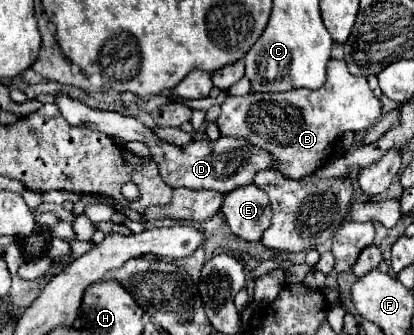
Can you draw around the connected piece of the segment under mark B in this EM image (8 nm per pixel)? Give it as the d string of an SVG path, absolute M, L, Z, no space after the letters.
M330 60L326 68L326 82L318 90L296 88L288 92L250 92L246 96L228 96L222 104L222 112L218 118L218 128L222 136L242 136L252 144L272 152L276 160L280 160L280 172L288 178L304 178L316 172L332 154L336 140L352 130L368 130L374 122L382 118L382 102L374 96L364 76L352 76L344 60Z

